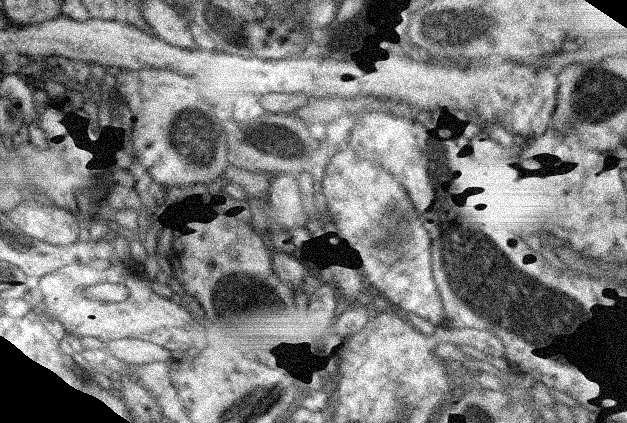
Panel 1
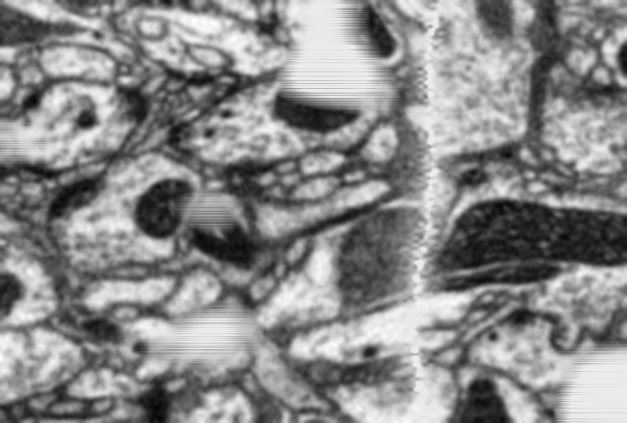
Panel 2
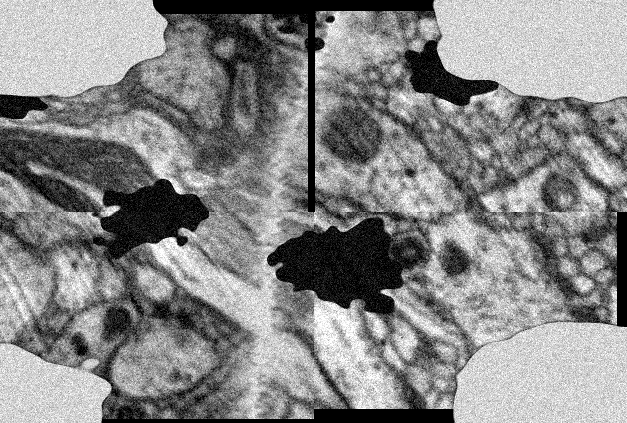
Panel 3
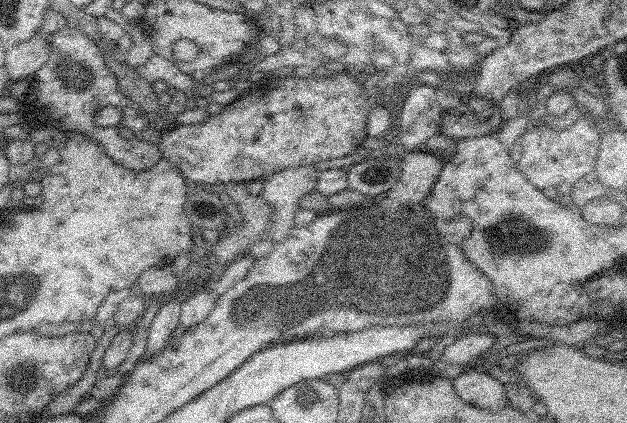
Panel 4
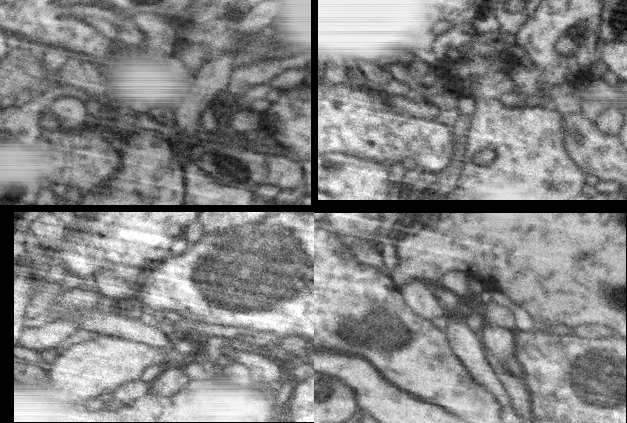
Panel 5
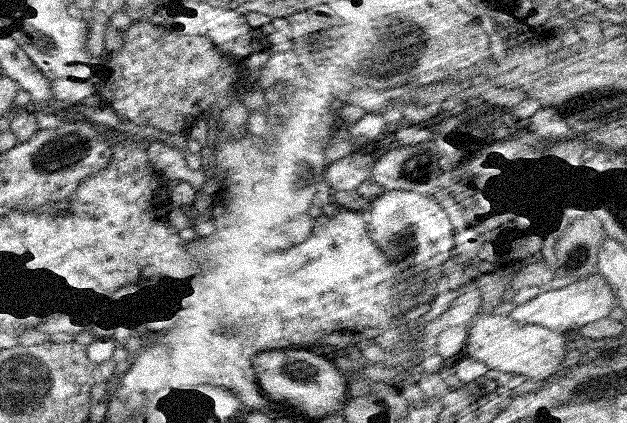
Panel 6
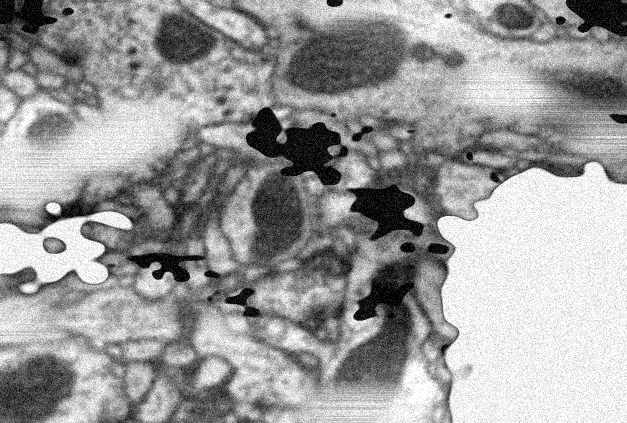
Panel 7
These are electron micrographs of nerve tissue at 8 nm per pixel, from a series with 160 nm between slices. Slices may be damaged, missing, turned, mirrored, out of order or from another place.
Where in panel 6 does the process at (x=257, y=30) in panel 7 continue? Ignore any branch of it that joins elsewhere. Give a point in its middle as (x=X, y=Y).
(x=228, y=30)

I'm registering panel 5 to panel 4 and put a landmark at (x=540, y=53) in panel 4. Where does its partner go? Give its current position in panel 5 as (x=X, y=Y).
(x=83, y=46)

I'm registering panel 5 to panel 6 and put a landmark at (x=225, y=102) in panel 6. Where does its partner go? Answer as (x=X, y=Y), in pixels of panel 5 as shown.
(x=405, y=87)

